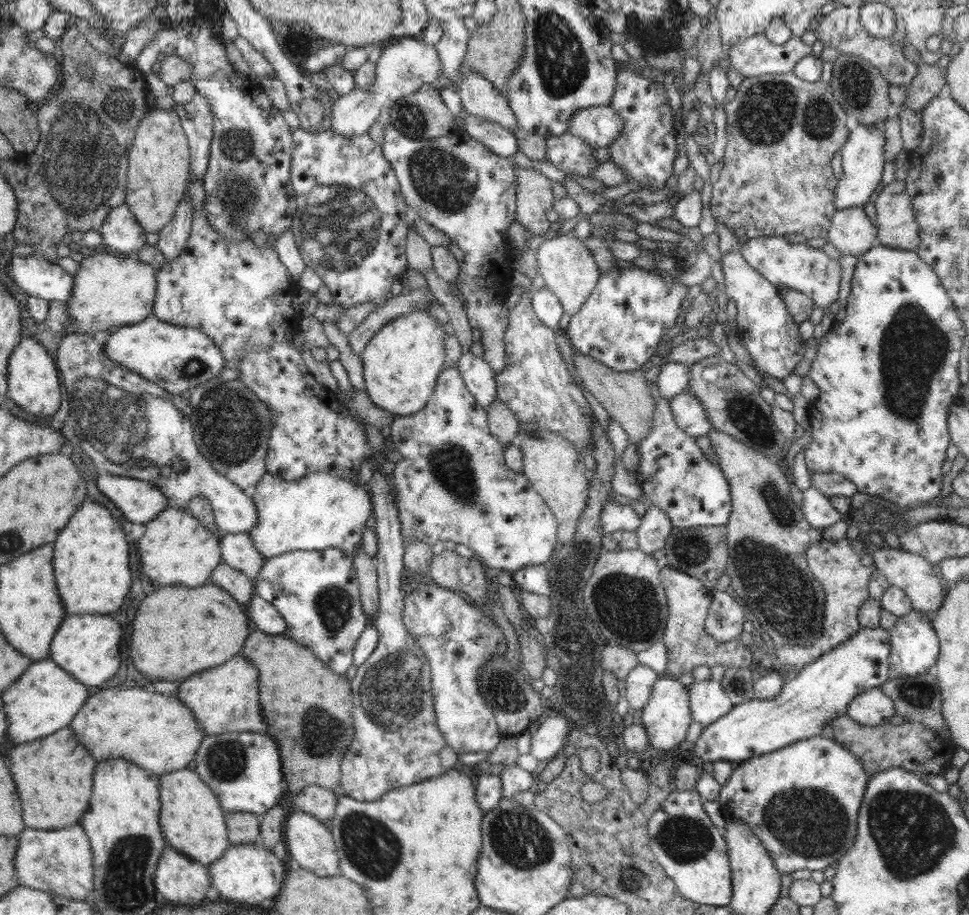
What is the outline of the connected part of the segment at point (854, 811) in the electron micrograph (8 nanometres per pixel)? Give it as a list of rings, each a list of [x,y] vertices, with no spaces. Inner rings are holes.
[[[814,736],[812,738],[802,739],[798,742],[786,745],[780,750],[769,752],[755,758],[748,759],[744,762],[736,763],[735,769],[732,771],[730,778],[726,781],[726,784],[721,786],[720,792],[717,796],[717,801],[721,804],[722,816],[724,816],[725,822],[729,820],[743,820],[750,827],[750,830],[754,833],[754,836],[765,846],[768,851],[768,856],[773,860],[775,867],[782,873],[791,874],[796,870],[808,869],[822,870],[824,871],[827,866],[836,866],[837,862],[853,848],[853,844],[857,835],[857,818],[859,808],[866,790],[866,783],[870,778],[864,769],[864,763],[854,757],[847,748],[844,748],[842,744],[834,739],[824,738],[821,736]]]

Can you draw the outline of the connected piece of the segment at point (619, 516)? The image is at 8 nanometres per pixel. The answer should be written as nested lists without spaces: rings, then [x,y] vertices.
[[[608,500],[600,514],[600,523],[603,535],[616,532],[618,530],[634,531],[642,524],[642,518],[631,508],[630,505]]]

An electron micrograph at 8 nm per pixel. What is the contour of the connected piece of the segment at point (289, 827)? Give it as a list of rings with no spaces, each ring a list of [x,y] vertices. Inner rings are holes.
[[[295,809],[285,820],[283,836],[291,858],[300,864],[302,869],[310,870],[316,876],[333,877],[341,874],[338,862],[337,846],[332,833],[326,826],[310,813]]]

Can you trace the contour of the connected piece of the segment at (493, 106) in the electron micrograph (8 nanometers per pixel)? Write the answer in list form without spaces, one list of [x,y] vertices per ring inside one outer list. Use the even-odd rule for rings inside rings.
[[[466,73],[459,85],[460,90],[457,93],[460,95],[463,110],[468,114],[498,123],[509,131],[519,126],[509,107],[509,101],[480,73]]]

